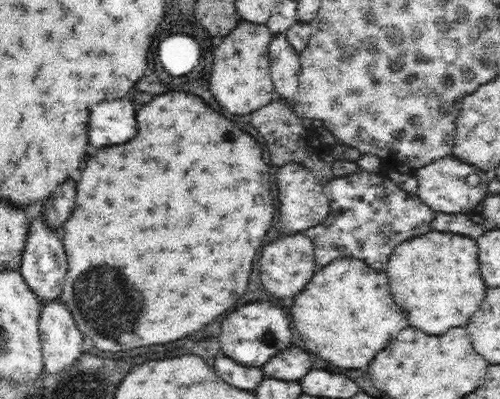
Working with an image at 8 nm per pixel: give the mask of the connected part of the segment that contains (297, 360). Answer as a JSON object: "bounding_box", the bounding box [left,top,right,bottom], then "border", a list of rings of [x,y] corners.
{"bounding_box":[261,346,312,381],"border":[[[290,346],[276,353],[274,358],[261,366],[268,378],[278,380],[299,381],[312,368],[308,352],[298,346]]]}

